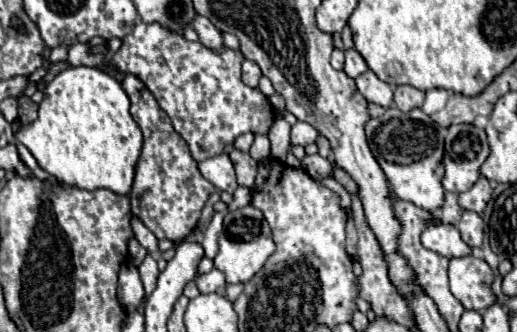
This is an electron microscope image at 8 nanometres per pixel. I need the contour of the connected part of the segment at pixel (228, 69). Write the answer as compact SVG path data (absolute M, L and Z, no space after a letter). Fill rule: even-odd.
M136 22L134 30L122 40L122 48L112 54L112 64L124 74L138 76L154 94L160 108L170 116L174 130L186 140L196 162L222 154L224 146L240 134L268 134L274 124L274 108L258 90L242 82L242 52L212 52L200 42L188 42L182 34L164 32L160 24Z

